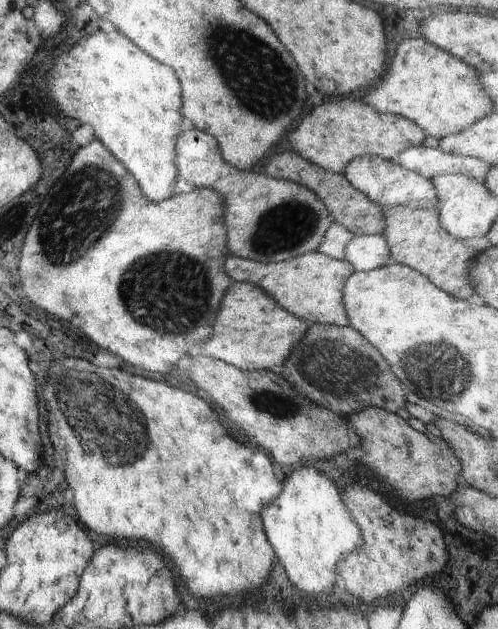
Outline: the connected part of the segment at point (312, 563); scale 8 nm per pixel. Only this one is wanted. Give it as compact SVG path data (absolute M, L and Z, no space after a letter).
M317 465L301 466L288 475L283 482L283 491L281 495L263 509L263 527L267 533L267 539L275 551L277 561L283 565L289 581L293 587L297 587L307 597L319 599L331 593L333 585L338 581L337 563L359 549L359 527L351 519L347 507L343 505L337 487L327 479L327 475L317 471Z

